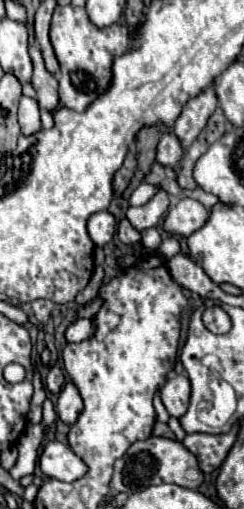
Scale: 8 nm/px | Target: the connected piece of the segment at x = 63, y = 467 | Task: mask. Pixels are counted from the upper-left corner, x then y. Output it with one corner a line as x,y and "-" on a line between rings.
47,441
43,445
39,465
47,477
59,481
77,481
87,473
85,461
77,457
69,445
59,441

